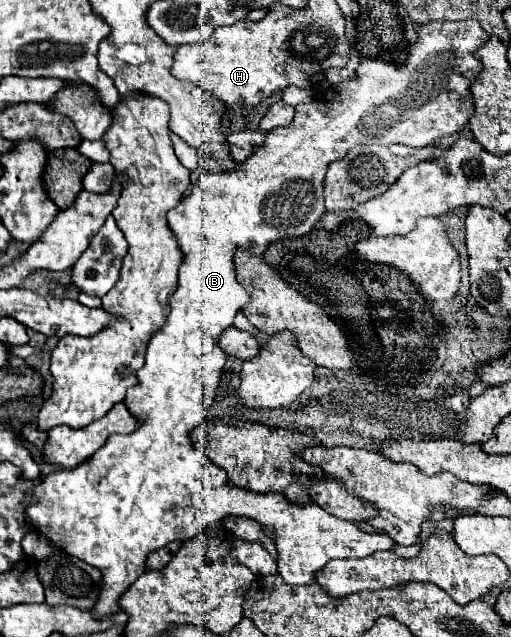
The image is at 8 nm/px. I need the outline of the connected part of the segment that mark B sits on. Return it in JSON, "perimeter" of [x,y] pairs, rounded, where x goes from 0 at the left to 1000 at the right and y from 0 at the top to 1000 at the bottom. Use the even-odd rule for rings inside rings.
{"perimeter":[[[914,30],[914,33],[894,33],[894,36],[863,36],[863,33],[851,33],[851,36],[836,36],[824,42],[820,49],[820,58],[816,64],[800,68],[796,74],[796,93],[793,99],[765,99],[757,96],[750,86],[742,89],[710,89],[706,99],[703,99],[703,108],[699,108],[699,124],[691,127],[671,129],[659,135],[648,137],[640,141],[628,155],[616,155],[609,162],[597,162],[597,165],[581,165],[577,168],[577,187],[566,199],[546,199],[546,203],[534,203],[523,209],[515,228],[507,234],[499,234],[499,240],[491,246],[483,246],[483,253],[476,253],[468,259],[468,265],[460,268],[436,268],[436,272],[409,272],[393,273],[387,286],[378,292],[374,306],[354,312],[354,319],[335,328],[327,334],[327,350],[331,350],[331,359],[339,363],[339,372],[346,375],[350,381],[350,391],[358,397],[358,413],[350,419],[350,447],[346,447],[346,457],[331,466],[331,479],[335,479],[335,495],[327,498],[323,510],[303,520],[292,532],[292,542],[288,542],[288,554],[284,554],[284,573],[268,582],[268,595],[272,595],[272,604],[264,611],[249,611],[249,623],[245,623],[245,636],[256,642],[256,648],[264,655],[276,658],[276,670],[272,677],[260,677],[256,683],[217,683],[209,689],[209,695],[166,727],[159,727],[155,733],[147,736],[127,736],[127,739],[112,739],[112,743],[96,743],[76,761],[68,761],[57,777],[49,780],[49,802],[65,821],[68,830],[76,830],[76,837],[84,837],[88,843],[96,843],[100,849],[108,849],[108,856],[115,856],[119,862],[127,862],[135,871],[147,871],[151,878],[159,881],[170,881],[174,887],[186,887],[198,900],[202,900],[202,925],[194,931],[194,950],[186,950],[182,962],[186,969],[202,969],[202,965],[221,965],[233,956],[233,937],[249,928],[249,922],[272,906],[284,900],[284,878],[292,868],[323,859],[327,852],[335,849],[366,849],[382,840],[389,840],[397,830],[405,827],[421,827],[425,818],[432,818],[436,812],[448,812],[448,808],[472,808],[472,812],[491,812],[499,818],[507,818],[511,824],[526,824],[538,830],[538,852],[542,852],[542,865],[546,865],[546,878],[542,878],[542,896],[546,903],[554,906],[554,912],[562,918],[605,918],[616,906],[616,900],[624,893],[636,890],[640,881],[648,878],[683,878],[683,874],[718,874],[734,865],[746,865],[746,862],[769,862],[773,859],[773,849],[765,849],[765,843],[757,840],[746,840],[746,837],[714,837],[706,834],[699,824],[691,824],[687,818],[671,818],[671,815],[659,815],[659,812],[648,812],[636,799],[624,799],[624,793],[609,790],[609,793],[569,793],[569,786],[562,786],[562,780],[554,780],[554,774],[499,774],[499,771],[487,771],[487,768],[468,768],[460,761],[452,761],[444,755],[444,743],[436,743],[436,733],[421,730],[413,721],[405,721],[401,714],[389,714],[378,692],[374,692],[374,673],[382,673],[386,667],[397,664],[417,626],[421,626],[421,611],[429,608],[429,598],[432,598],[432,582],[436,582],[436,573],[444,567],[444,554],[436,554],[432,545],[425,545],[425,535],[429,535],[429,526],[448,516],[456,510],[456,501],[464,495],[464,488],[472,488],[479,482],[479,476],[487,473],[487,460],[464,444],[460,438],[460,413],[456,413],[456,400],[464,391],[479,391],[495,400],[515,400],[523,385],[534,381],[534,378],[546,378],[546,375],[562,375],[562,372],[589,372],[597,366],[605,366],[628,344],[628,338],[636,334],[636,322],[632,322],[632,281],[636,281],[636,272],[640,272],[640,262],[648,253],[659,253],[667,246],[675,246],[675,237],[683,237],[687,231],[695,228],[769,228],[781,215],[785,215],[785,199],[789,199],[789,228],[800,228],[800,231],[832,231],[847,221],[859,221],[875,212],[886,212],[894,209],[906,196],[918,193],[922,181],[926,181],[926,159],[922,159],[922,146],[918,146],[918,133],[922,127],[930,124],[930,118],[937,115],[941,102],[937,102],[937,93],[926,86],[926,80],[945,71],[945,64],[953,64],[953,52],[941,46],[941,39],[930,33],[930,30]]]}

